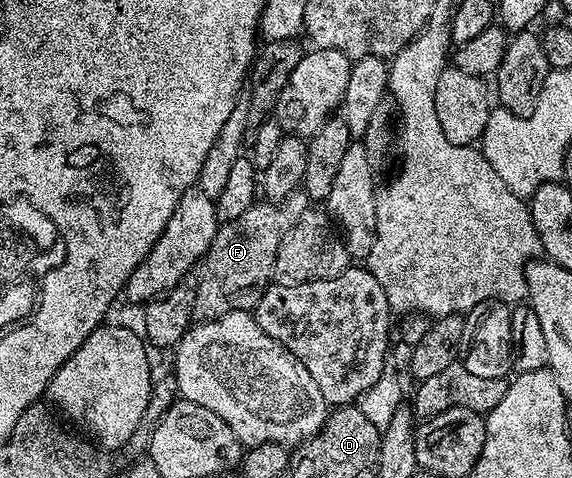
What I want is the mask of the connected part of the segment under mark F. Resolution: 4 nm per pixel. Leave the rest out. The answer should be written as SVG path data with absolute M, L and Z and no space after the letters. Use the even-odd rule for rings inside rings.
M298 190L280 202L255 202L239 218L224 221L195 276L194 321L223 318L223 314L232 312L252 313L273 279L275 258L283 238L310 208L309 197Z

